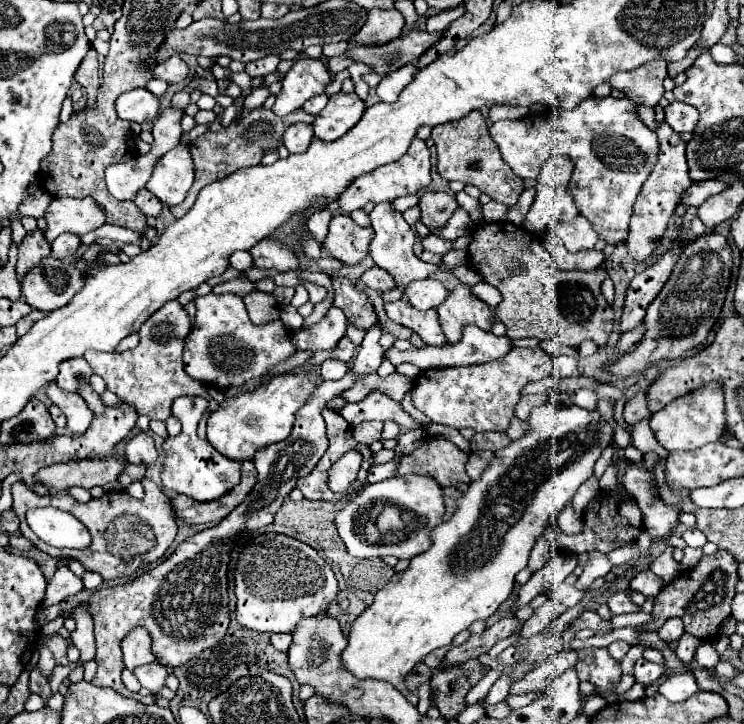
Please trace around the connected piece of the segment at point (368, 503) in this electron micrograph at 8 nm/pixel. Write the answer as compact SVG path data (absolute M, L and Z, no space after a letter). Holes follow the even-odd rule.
M406 475L406 477L392 477L380 483L368 483L360 493L356 493L352 499L344 503L344 507L336 513L336 529L342 537L348 553L358 559L370 559L370 557L386 557L394 555L398 559L412 559L418 553L424 553L430 547L430 531L442 523L444 515L444 499L442 489L432 477L420 477L420 475ZM380 523L386 523L388 529L384 531Z

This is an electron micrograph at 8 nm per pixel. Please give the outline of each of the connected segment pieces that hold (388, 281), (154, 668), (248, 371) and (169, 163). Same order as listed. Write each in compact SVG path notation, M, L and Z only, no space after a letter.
M370 267L362 277L360 277L368 287L378 289L378 291L388 291L388 289L396 289L396 281L392 281L392 275L384 273L384 269L380 267Z
M154 661L154 663L146 663L146 665L136 667L134 675L144 689L160 691L164 687L166 677L168 677L168 669L164 665L160 665L158 661Z
M208 293L194 299L196 327L190 331L184 343L184 369L196 381L214 387L242 385L252 377L262 377L266 369L288 359L296 349L290 343L290 333L280 321L266 325L252 325L240 295L216 295Z
M176 145L160 157L156 171L152 173L146 189L152 191L162 203L178 205L184 201L190 185L194 181L194 163L188 147Z

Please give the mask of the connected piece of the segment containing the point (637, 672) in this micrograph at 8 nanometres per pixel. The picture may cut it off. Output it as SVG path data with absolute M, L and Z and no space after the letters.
M640 659L634 667L634 677L638 683L642 685L652 685L654 681L658 681L662 675L666 673L666 669L662 665L656 665L656 663L650 663L646 659Z

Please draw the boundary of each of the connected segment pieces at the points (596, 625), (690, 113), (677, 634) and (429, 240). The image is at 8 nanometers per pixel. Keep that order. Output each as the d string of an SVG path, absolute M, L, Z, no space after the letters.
M586 609L586 611L584 611L578 619L574 619L570 625L574 627L574 631L580 631L580 629L588 627L588 629L592 629L592 631L604 631L604 633L608 633L608 631L614 629L610 621L602 619L602 617L600 617L596 611L592 611L592 609Z
M672 101L666 109L666 121L668 125L676 131L676 133L692 133L694 127L696 127L696 121L698 121L698 113L692 105L688 103L680 103L680 101Z
M670 617L670 619L658 629L660 639L664 639L666 643L670 643L670 641L678 641L678 639L682 637L682 633L684 633L684 625L682 625L680 617Z
M428 235L428 237L422 241L422 245L424 245L424 249L434 251L434 253L438 253L438 255L444 255L444 253L448 253L448 251L452 249L452 241L442 239L442 237L436 237L436 235Z

